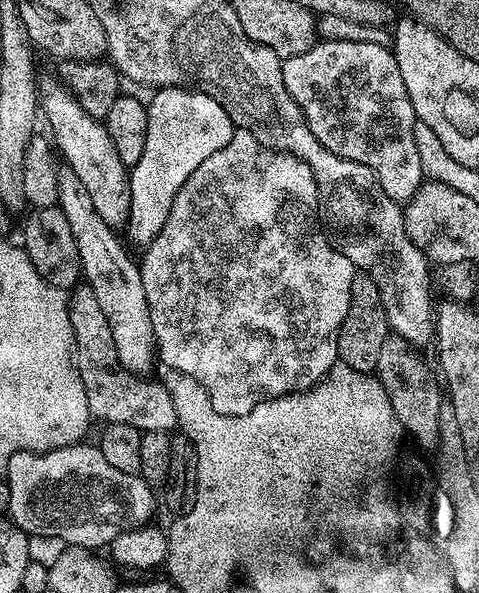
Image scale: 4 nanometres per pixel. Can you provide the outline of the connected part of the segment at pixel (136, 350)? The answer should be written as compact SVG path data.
M67 167L61 168L58 177L58 208L70 223L74 243L78 243L78 259L83 280L92 288L98 304L106 314L106 323L110 323L114 347L118 347L121 363L132 373L147 374L154 365L154 342L150 307L146 307L146 290L142 288L142 275L137 258L128 254L129 246L122 237L120 242L120 237L116 234L119 232L113 226L107 225L102 215L98 215L98 211L94 211L94 203L86 187L82 187L78 175L74 175L74 171Z

